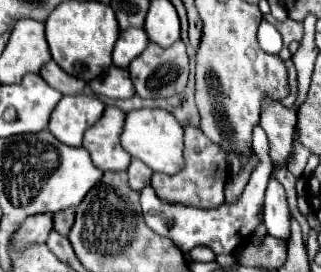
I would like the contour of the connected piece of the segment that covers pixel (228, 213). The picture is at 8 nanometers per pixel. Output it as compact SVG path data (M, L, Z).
M261 126L253 132L253 152L259 156L259 166L249 178L249 184L245 186L243 194L235 202L225 202L219 208L195 208L195 206L183 206L183 204L169 204L157 198L155 190L151 186L145 186L141 190L141 208L143 208L143 220L145 224L155 230L155 234L163 238L171 238L175 246L179 246L181 252L189 252L195 246L209 246L215 256L219 254L233 254L239 246L245 246L249 236L255 232L255 228L261 224L263 218L263 202L265 202L265 190L269 182L271 159L269 158L269 145L267 136Z

